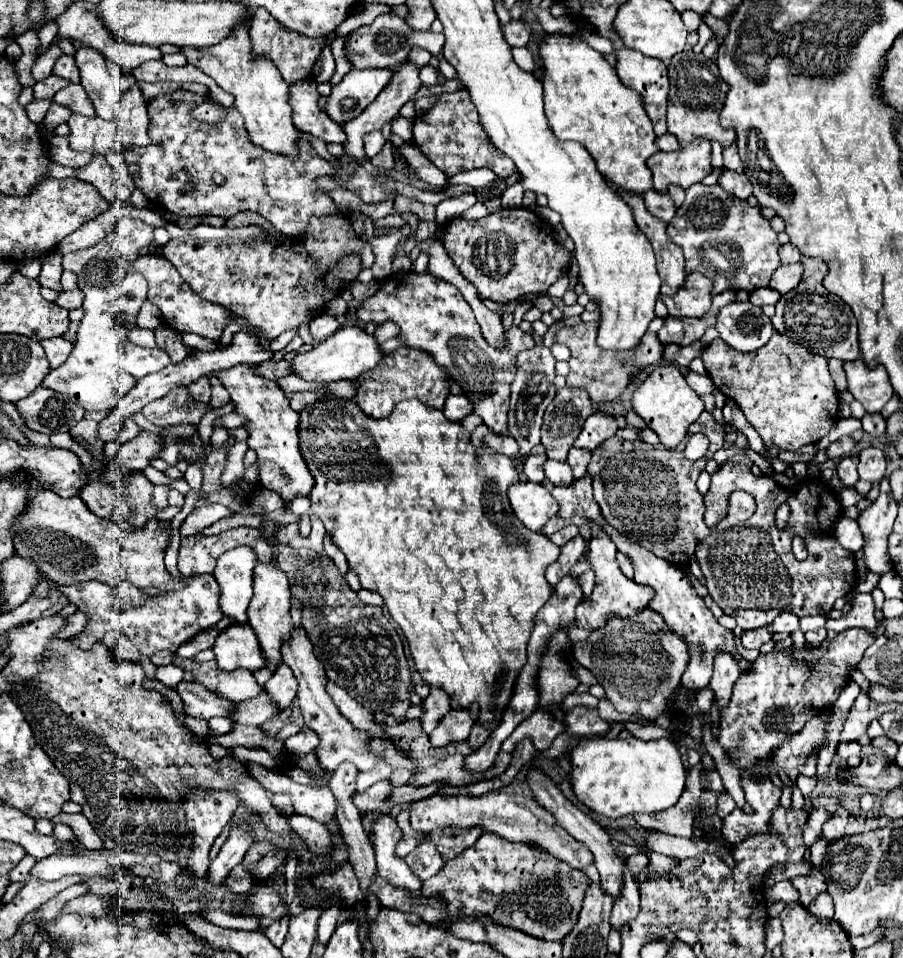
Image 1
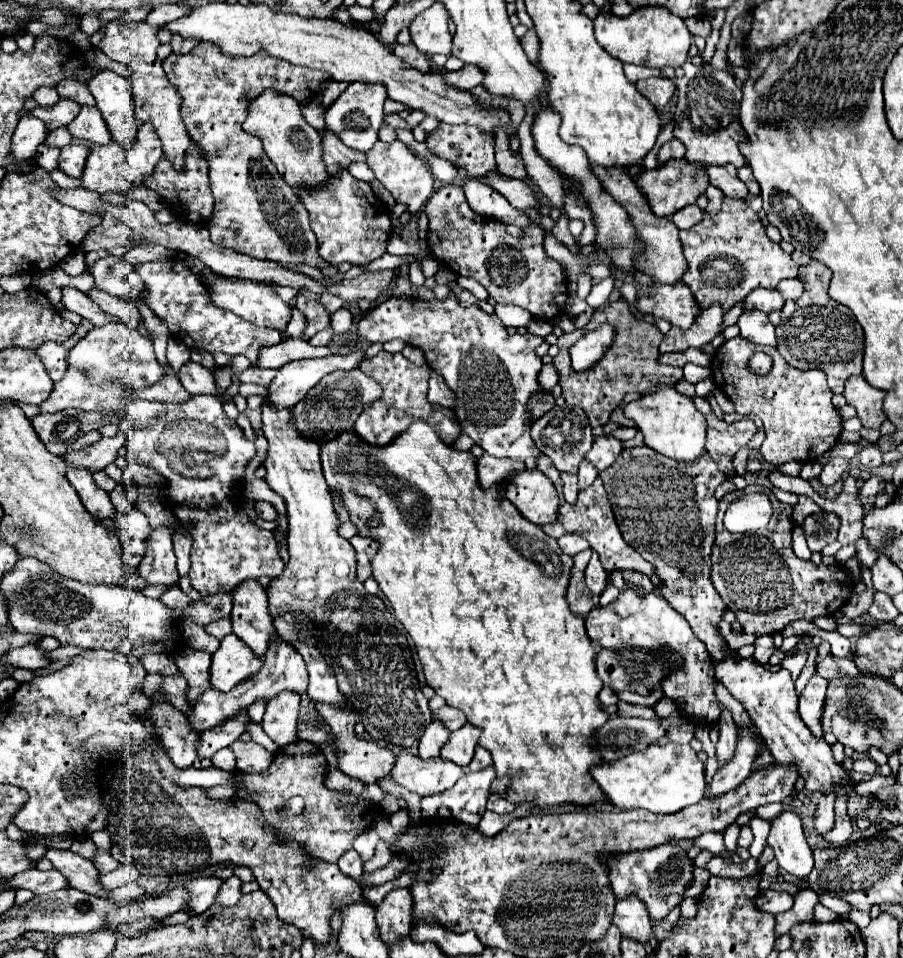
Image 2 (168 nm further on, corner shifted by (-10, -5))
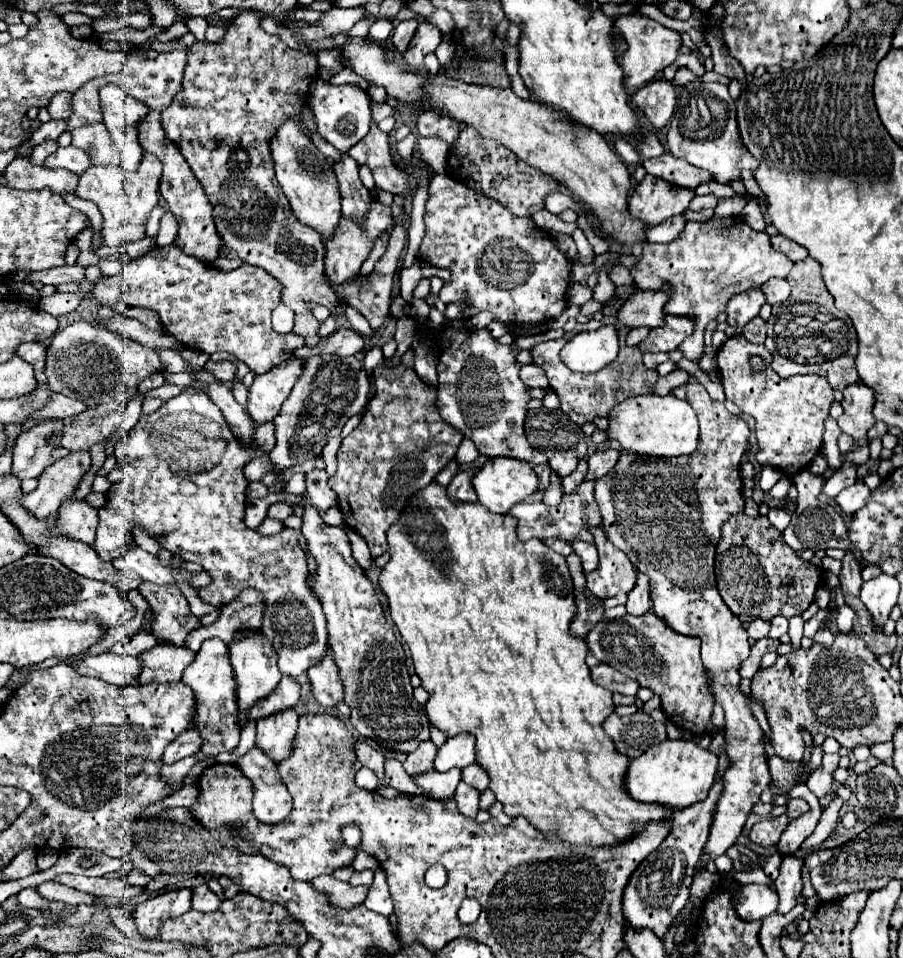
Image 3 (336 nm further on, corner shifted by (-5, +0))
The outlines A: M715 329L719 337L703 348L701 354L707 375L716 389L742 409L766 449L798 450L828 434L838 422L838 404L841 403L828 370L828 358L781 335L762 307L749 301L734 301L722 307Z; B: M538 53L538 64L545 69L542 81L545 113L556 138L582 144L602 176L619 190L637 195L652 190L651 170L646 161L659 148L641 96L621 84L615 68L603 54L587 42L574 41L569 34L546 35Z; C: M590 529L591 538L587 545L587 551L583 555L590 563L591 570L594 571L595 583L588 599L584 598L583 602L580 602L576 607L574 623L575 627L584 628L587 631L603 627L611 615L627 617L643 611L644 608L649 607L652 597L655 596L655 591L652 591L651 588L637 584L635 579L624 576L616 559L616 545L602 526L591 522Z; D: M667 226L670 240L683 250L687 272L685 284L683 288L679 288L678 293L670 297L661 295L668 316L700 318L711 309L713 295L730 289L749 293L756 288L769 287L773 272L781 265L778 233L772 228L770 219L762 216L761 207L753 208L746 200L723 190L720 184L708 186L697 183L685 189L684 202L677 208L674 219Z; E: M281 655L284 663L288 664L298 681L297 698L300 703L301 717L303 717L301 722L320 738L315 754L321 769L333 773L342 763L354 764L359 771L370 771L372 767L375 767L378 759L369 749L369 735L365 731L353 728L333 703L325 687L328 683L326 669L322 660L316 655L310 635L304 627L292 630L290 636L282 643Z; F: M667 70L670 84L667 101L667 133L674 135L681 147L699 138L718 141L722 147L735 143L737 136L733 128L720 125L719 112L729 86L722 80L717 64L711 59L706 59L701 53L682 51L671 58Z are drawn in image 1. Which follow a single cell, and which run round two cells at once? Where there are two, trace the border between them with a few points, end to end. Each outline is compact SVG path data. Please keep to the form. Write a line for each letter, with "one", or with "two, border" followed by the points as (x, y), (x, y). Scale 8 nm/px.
A: two, border (776, 332), (761, 347), (747, 352), (736, 350), (718, 337)
B: one
C: one
D: two, border (687, 274), (697, 271), (707, 275), (712, 281), (713, 294)
E: one
F: one

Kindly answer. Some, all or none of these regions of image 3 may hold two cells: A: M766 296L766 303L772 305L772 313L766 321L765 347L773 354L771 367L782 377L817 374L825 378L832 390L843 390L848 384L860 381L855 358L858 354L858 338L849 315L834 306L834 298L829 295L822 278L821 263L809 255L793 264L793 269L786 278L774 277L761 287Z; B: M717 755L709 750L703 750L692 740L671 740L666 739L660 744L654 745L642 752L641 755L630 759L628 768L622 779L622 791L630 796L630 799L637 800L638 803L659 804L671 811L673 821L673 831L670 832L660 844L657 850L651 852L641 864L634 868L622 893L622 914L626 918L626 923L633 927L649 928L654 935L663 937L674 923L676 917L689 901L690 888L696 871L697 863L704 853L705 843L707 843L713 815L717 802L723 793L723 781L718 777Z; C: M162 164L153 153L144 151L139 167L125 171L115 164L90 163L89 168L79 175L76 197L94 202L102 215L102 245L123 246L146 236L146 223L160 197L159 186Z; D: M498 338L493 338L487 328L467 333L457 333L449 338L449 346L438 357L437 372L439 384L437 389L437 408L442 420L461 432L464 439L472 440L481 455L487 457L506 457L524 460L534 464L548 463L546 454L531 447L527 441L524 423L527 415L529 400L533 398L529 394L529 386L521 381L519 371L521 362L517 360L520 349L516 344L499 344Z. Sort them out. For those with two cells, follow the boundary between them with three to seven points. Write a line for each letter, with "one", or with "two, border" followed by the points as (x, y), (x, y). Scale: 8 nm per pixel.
A: two, border (786, 278), (790, 286), (790, 293), (785, 299), (772, 305)
B: two, border (718, 778), (710, 786), (704, 799), (691, 803), (688, 806), (670, 810)
C: one
D: one

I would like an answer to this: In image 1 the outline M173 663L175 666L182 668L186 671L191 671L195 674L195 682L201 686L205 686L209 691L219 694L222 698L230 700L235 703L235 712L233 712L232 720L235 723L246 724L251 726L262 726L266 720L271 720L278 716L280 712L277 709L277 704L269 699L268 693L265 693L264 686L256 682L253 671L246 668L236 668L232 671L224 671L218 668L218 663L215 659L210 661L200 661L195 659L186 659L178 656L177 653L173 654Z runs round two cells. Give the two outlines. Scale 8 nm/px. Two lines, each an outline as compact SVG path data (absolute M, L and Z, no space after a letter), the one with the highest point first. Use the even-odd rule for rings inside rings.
M173 654L175 666L195 674L195 682L205 686L209 691L219 694L222 698L234 703L251 700L265 692L264 686L256 682L253 671L246 668L236 668L232 671L224 671L218 668L215 659L210 661L200 661L186 659Z
M261 692L259 696L235 703L232 720L235 723L251 726L262 726L266 720L278 716L277 704L269 699L268 693Z

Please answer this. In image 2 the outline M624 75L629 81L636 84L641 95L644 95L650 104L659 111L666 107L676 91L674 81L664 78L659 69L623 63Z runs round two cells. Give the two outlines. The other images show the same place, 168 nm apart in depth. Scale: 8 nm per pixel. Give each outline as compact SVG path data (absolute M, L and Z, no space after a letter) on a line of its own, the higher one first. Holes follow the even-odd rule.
M623 63L624 75L628 78L632 83L637 83L637 81L641 81L643 79L650 78L664 78L661 71L659 69L634 65L631 63Z
M648 78L635 84L638 92L644 95L657 111L666 107L677 89L674 81L669 78Z

